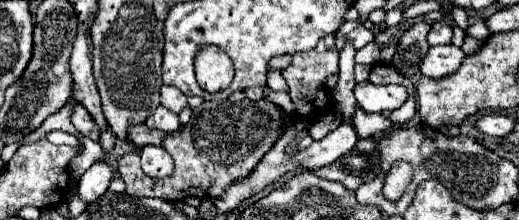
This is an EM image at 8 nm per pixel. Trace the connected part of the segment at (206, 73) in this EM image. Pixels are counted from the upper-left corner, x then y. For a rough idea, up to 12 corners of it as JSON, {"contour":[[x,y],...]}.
{"contour":[[216,46],[195,57],[198,84],[208,92],[228,88],[232,60]]}

